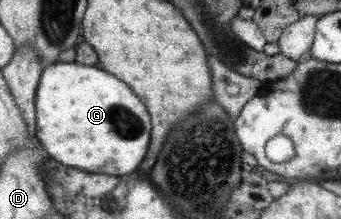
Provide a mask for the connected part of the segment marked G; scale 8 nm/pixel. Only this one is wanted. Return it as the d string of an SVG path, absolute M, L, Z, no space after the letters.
M56 62L45 66L37 89L37 127L36 134L44 149L50 149L52 159L74 169L86 169L88 173L106 173L106 175L128 175L144 161L149 151L150 115L148 107L134 95L134 91L122 83L118 77L76 63Z

